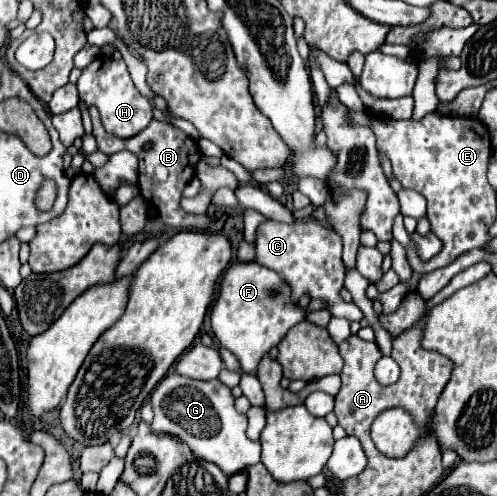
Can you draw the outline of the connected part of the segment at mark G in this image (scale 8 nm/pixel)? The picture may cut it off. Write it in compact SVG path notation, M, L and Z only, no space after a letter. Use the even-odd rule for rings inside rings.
M170 372L150 396L154 408L152 430L170 434L188 444L198 460L216 464L226 476L232 476L256 462L260 462L260 442L252 442L246 436L248 418L234 408L232 390L218 380L192 380Z

